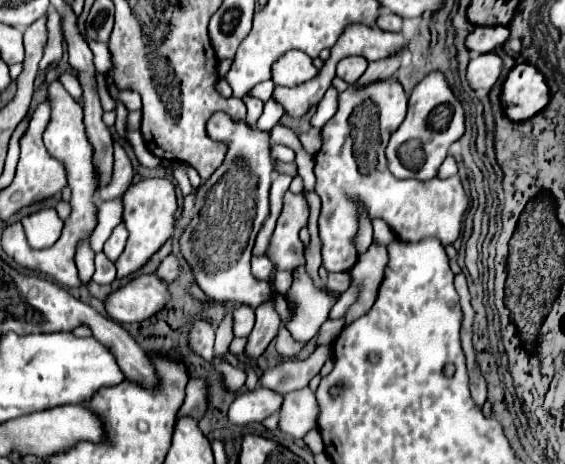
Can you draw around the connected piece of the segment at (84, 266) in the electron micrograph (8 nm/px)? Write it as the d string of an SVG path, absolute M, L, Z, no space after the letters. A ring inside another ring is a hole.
M85 240L83 246L79 246L79 252L75 256L75 262L77 262L77 268L79 268L79 276L83 280L83 284L87 284L95 272L95 266L93 266L93 250L89 248L89 240Z

